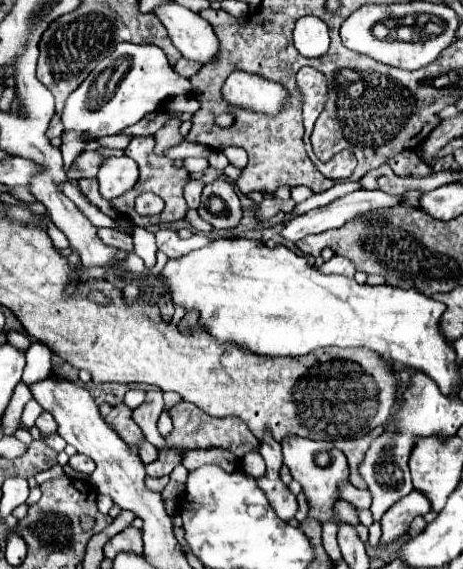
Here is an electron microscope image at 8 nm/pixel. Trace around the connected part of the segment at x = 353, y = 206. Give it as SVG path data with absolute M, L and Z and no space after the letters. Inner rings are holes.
M359 189L335 199L326 206L290 219L282 229L282 237L298 241L310 233L322 233L328 229L338 229L346 221L350 221L358 215L370 213L374 209L398 205L398 203L402 203L402 199L404 199L404 195L388 195L384 191Z

